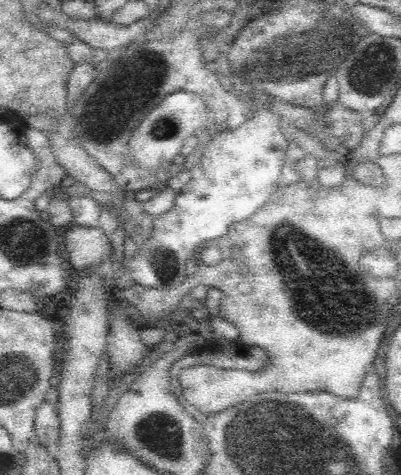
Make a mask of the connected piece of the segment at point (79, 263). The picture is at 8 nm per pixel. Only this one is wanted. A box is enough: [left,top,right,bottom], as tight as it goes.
[64,226,114,270]

